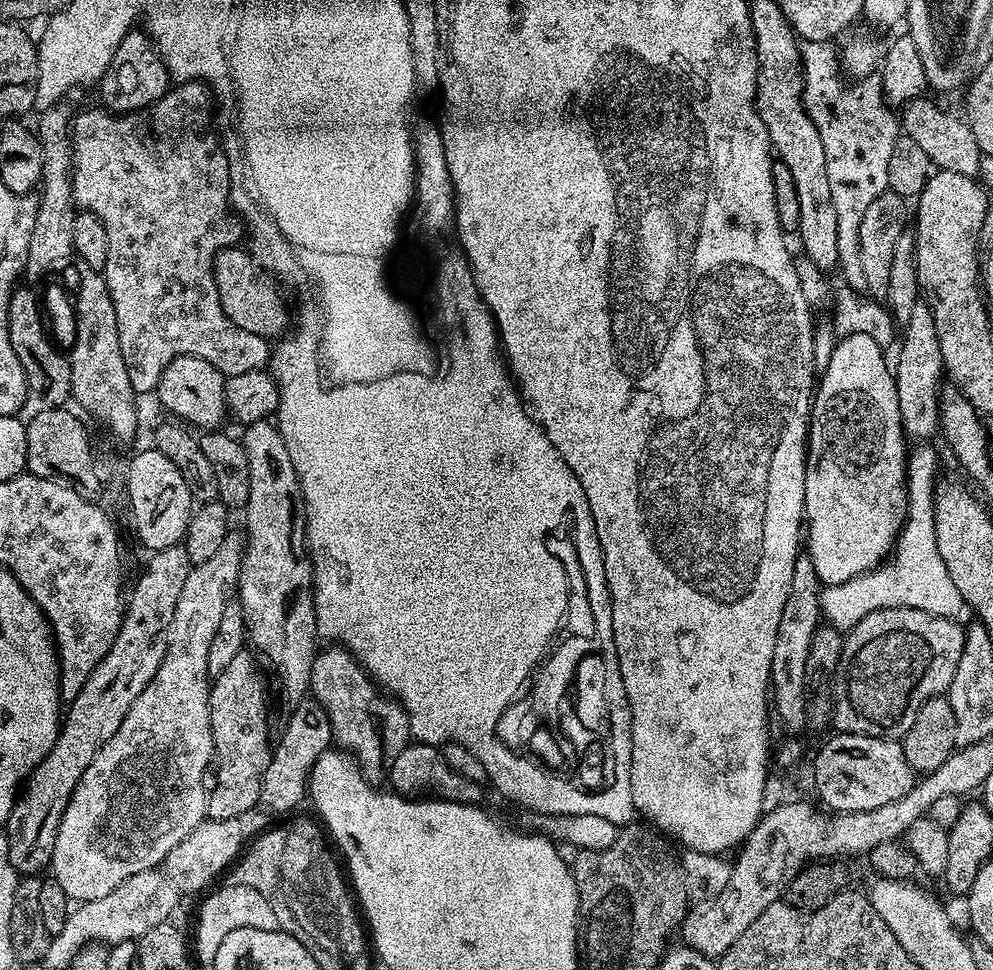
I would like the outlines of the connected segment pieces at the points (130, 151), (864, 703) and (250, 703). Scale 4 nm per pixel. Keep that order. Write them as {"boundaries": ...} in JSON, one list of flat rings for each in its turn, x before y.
{"boundaries":[[[189,80,187,82,177,83,175,86,169,87,168,93,161,100,155,100,150,106,139,108,137,112,125,112,117,114,109,112,103,107,95,106,96,108,88,108,85,112,77,111,72,121,70,129,70,139,72,141,72,199,77,209,93,212,98,214,98,218,102,218,102,226,106,226,106,234,110,238,110,254,106,257,106,266,103,270,104,281,110,290,110,298,114,302,114,318,118,318,118,346,122,346,122,362,126,362,126,375,130,377,130,386,137,394,155,393,158,382,162,378,162,370,166,370,166,366,170,366,170,362,174,362,174,358,179,356,193,356,194,358,202,358,206,362,210,362,210,366,214,366,220,372,224,373,225,377,233,376,234,374,246,374,246,370,264,370,270,364,270,344,265,337,258,334,250,334,246,330,242,330,238,326,234,326,234,322,230,322,230,318,226,318,226,314,222,310,222,302,218,298,218,286,214,282,214,274,212,273,212,263,217,252,221,252,223,248,231,248,237,243,239,236,245,235,246,229,239,216,232,210,230,202,230,166,227,164,227,156,224,153,224,148,221,144,221,138,217,135,218,128,214,123,214,100,210,95,210,88,205,83,200,83,199,80]],[[883,608,866,614,866,618,843,637,844,649,830,688,831,727,837,733,883,736,886,740,902,738,906,730,910,730,914,714,918,714,921,706,931,696,945,695,950,682,954,682,954,670,958,670,958,658,962,658,965,629,963,623,956,623,960,622,946,616,931,616,917,608]],[[251,651,238,653,208,689,214,776,216,772,216,785,211,785,208,794,209,820,240,820,260,804,260,787,272,760,274,744,268,741,268,692,255,659]]]}

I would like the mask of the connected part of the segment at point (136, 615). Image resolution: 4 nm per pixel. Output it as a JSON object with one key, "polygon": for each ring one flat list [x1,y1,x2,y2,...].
{"polygon":[[183,543,174,546,166,546,166,550,158,550,147,557,148,565,140,572,140,577,136,580,136,585,132,588,131,596,127,599,124,610,124,619,120,621,120,629,114,638,114,646,94,666,90,678,86,678,86,686,78,690,76,697,67,705,66,715,60,725,60,733,46,758,28,775,24,781,16,798,16,804,12,808,12,813,6,825,6,835,8,838,8,849,10,850,10,866,20,876,40,876,41,873,51,865,54,854,54,838,58,838,58,822,62,822,62,814,74,794,74,786,86,774,86,766,94,762,98,750,114,738,118,726,122,726,122,718,130,714,130,706,134,706,134,701,138,699,138,694,150,686,150,678,158,674,158,666,166,658,166,646,168,645,168,635,170,634,170,622,174,619,174,610,178,607,178,598,182,594,182,585,186,582,186,574,190,574,192,563,190,554,184,549]]}

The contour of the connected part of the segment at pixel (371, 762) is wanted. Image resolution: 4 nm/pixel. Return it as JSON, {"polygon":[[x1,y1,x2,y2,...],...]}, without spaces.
{"polygon":[[324,646,314,658,308,692,326,710,330,718,333,741,355,758,367,780,379,782,394,766,394,758,406,750,412,740,410,722,403,704,381,690,367,670,339,646]]}

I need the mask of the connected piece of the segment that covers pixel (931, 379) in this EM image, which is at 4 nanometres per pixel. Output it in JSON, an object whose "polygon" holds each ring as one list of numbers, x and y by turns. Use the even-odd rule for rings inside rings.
{"polygon":[[917,302,914,306,914,314,910,314,910,322,903,325,902,335,898,340,900,353,894,356,894,375,896,378,896,389,898,390,898,414,902,418,902,430,909,441,928,440,932,435,937,435,940,427,940,376,944,372,944,363,940,354,940,343,938,342,938,330,934,322,932,308,927,302]]}

